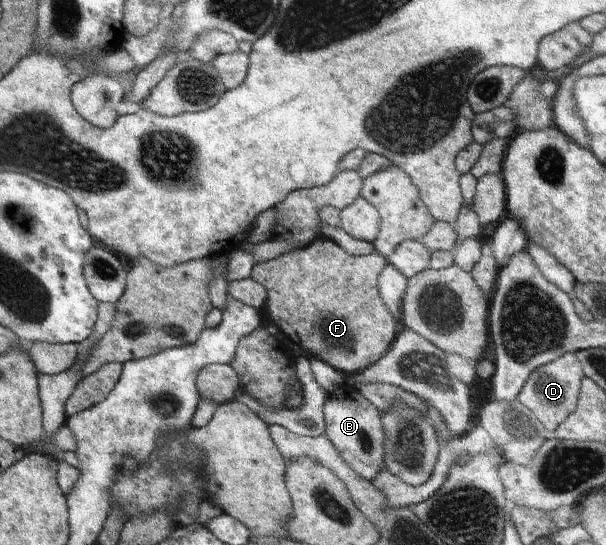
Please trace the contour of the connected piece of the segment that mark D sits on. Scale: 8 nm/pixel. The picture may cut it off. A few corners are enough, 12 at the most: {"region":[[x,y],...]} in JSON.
{"region":[[575,353],[541,366],[517,401],[555,431],[575,411]]}

